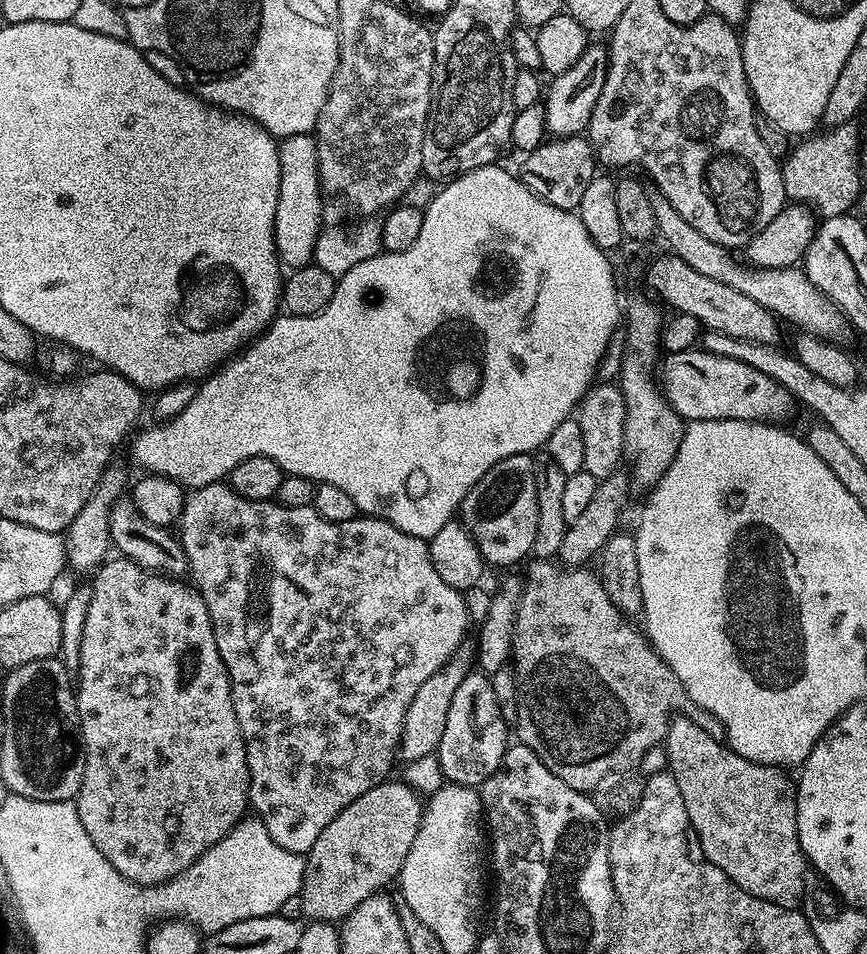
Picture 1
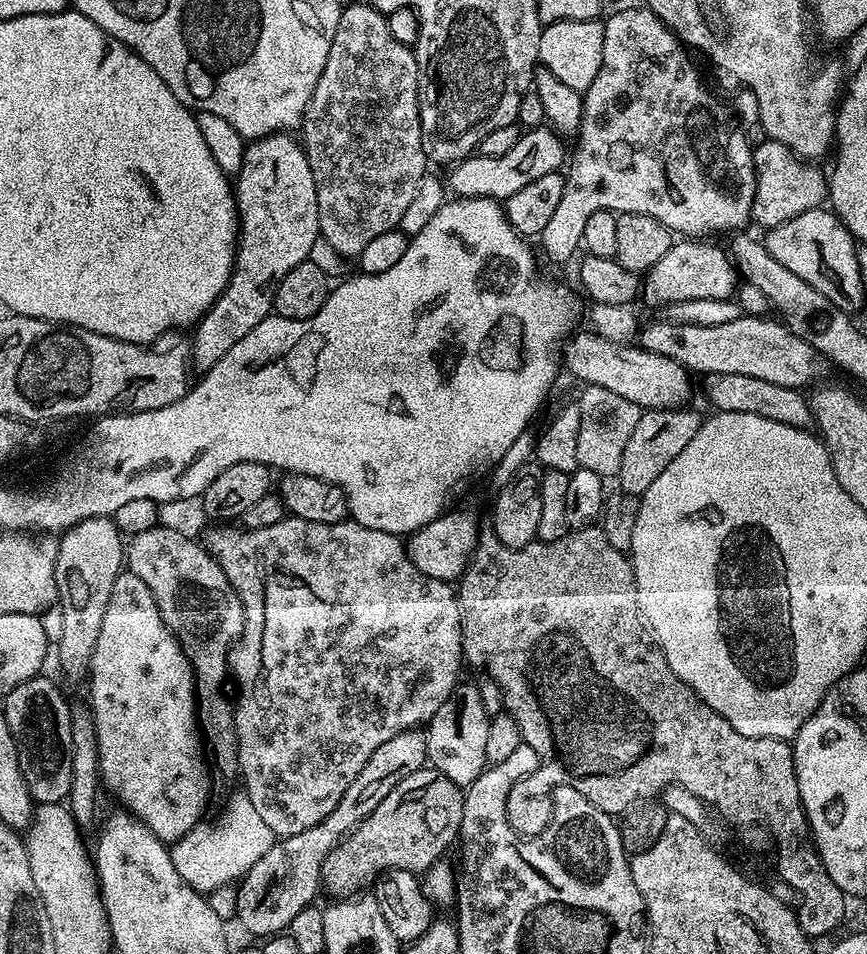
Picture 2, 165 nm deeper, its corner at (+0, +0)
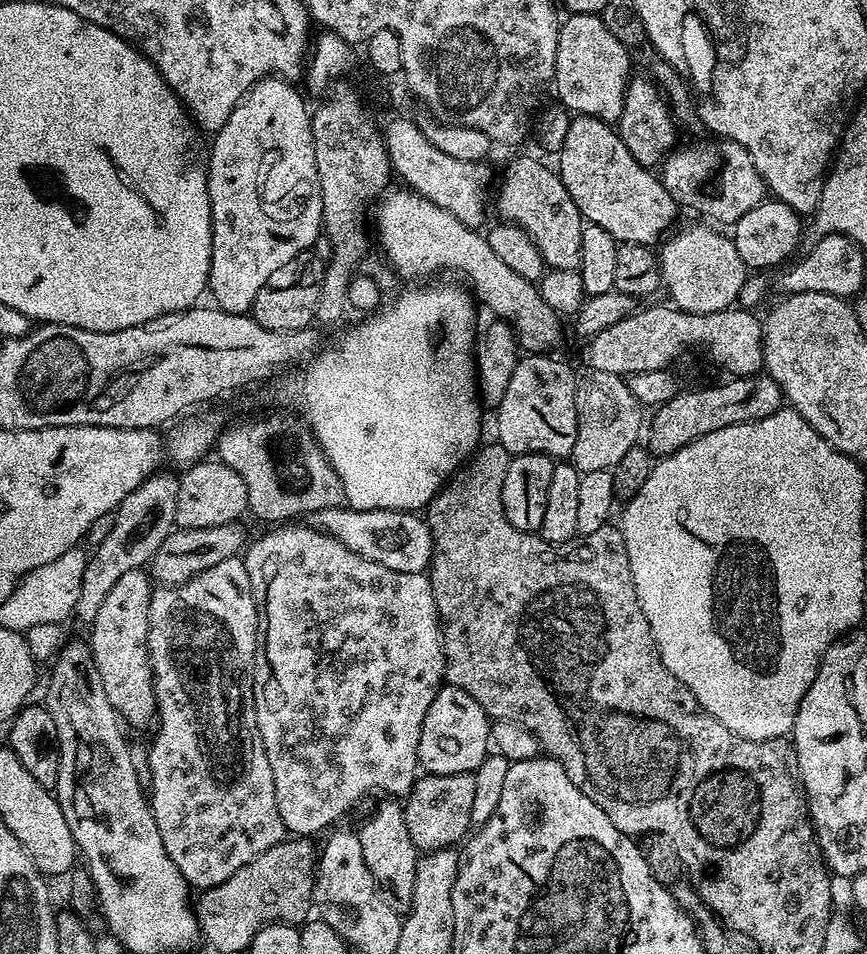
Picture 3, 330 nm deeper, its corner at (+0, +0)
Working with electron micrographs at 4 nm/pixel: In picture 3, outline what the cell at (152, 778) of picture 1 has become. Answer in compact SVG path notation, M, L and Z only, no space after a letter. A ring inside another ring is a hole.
M135 568L122 578L106 594L106 602L98 610L98 618L90 625L90 643L92 657L98 666L98 674L102 677L102 686L106 689L106 698L110 698L110 706L114 706L117 716L129 729L144 728L156 719L156 687L152 681L152 659L148 656L148 603L154 591L153 581L144 568Z

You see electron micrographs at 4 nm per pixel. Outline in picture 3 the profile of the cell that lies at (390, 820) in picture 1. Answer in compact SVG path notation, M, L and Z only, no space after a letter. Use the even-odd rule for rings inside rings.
M471 772L449 776L421 775L412 791L403 797L402 807L406 830L410 830L410 838L421 853L459 845L473 827L470 810L474 810L474 775Z

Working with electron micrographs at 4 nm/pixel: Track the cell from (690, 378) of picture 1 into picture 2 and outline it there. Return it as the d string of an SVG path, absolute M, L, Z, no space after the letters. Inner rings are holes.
M577 330L573 332L562 349L563 367L567 371L569 368L581 380L581 385L593 384L594 386L602 386L614 394L622 394L622 398L630 398L630 402L634 402L642 410L650 408L682 408L691 401L688 399L692 396L693 377L687 368L684 368L678 362L674 362L674 358L666 358L662 354L654 354L650 350L639 347L632 342L623 344L610 342L598 335L595 330L587 331Z

